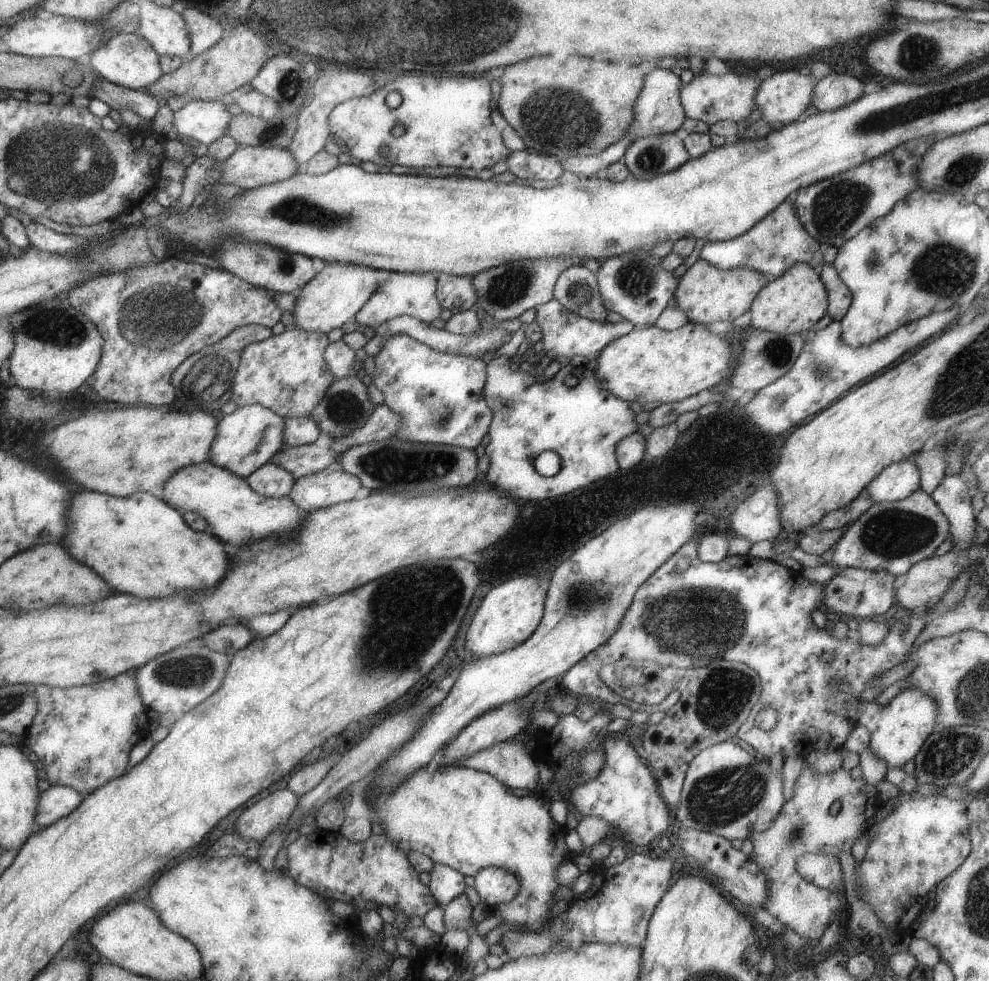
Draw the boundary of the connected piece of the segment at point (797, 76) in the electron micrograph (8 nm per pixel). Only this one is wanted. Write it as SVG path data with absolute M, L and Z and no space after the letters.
M806 69L778 71L762 81L756 92L756 107L768 124L783 126L797 120L812 106L814 87L819 78Z

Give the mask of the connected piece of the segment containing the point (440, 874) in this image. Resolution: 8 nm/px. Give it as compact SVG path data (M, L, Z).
M434 863L429 887L436 904L444 909L452 900L464 893L467 886L464 877L465 875L455 868Z

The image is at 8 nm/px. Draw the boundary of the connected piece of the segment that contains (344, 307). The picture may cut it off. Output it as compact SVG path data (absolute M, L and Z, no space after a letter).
M332 261L326 263L326 268L323 268L298 292L294 312L292 312L295 319L292 328L326 334L334 328L341 328L345 322L354 320L355 314L374 294L378 282L384 276L385 272L367 266Z

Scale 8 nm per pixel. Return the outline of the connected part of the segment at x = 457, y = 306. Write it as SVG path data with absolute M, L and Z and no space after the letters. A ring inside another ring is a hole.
M440 273L437 279L436 298L442 308L448 308L453 313L474 309L478 302L474 278L468 275L454 276Z

